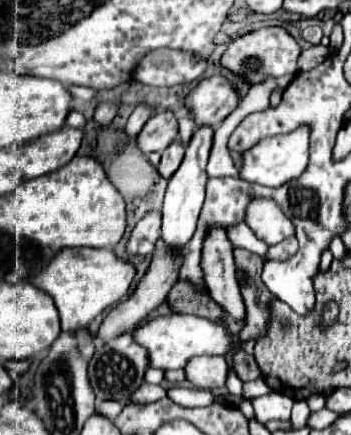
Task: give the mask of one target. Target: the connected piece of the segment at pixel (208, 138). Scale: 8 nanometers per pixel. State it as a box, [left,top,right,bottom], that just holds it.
[162,127,212,251]

